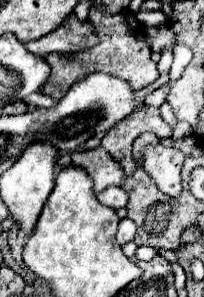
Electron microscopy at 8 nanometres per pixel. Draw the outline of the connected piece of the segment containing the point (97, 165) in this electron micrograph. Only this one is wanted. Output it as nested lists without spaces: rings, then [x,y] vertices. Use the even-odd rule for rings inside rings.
[[[96,147],[90,151],[74,151],[74,153],[68,153],[58,159],[58,165],[62,165],[62,167],[66,167],[70,163],[78,165],[90,173],[90,177],[94,179],[96,193],[104,191],[110,185],[122,185],[126,179],[124,169],[112,159],[112,155],[108,155],[108,151],[104,151],[104,147]]]

